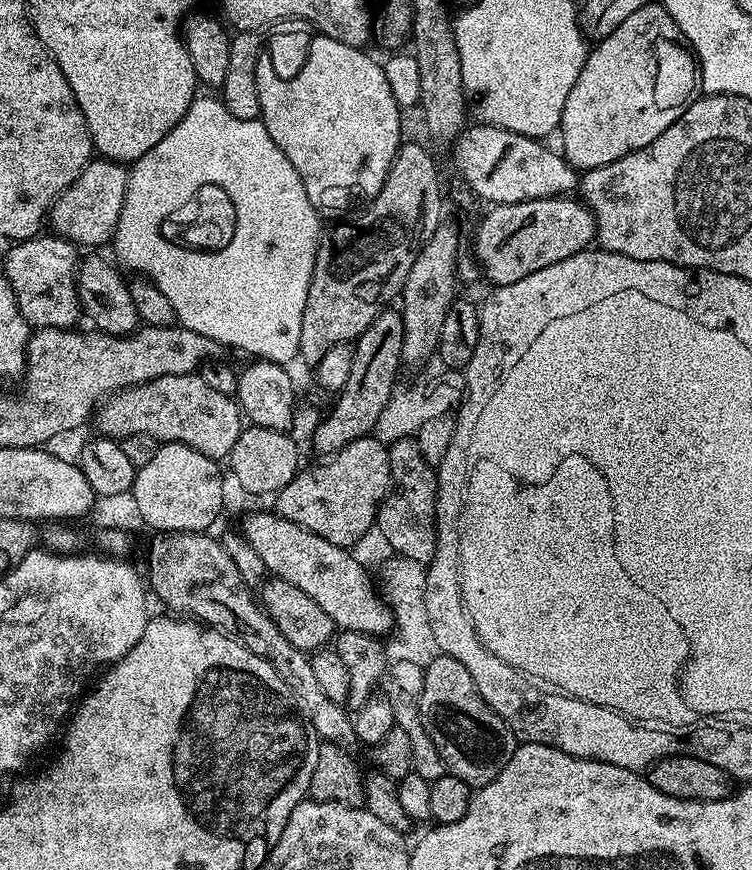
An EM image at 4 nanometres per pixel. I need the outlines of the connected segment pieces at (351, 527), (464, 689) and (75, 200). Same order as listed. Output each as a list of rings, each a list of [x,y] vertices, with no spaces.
[[[372,434],[358,438],[337,452],[321,468],[297,472],[284,489],[275,493],[276,515],[326,538],[339,548],[351,549],[367,531],[374,528],[380,503],[392,486],[388,444]]]
[[[441,654],[425,667],[420,695],[420,717],[426,734],[430,734],[430,742],[434,742],[438,754],[442,754],[445,769],[451,775],[462,778],[462,782],[469,784],[473,790],[489,784],[503,770],[506,762],[510,762],[518,746],[516,735],[508,729],[506,722],[502,722],[502,718],[498,718],[498,714],[494,714],[494,710],[490,710],[490,706],[486,706],[482,694],[478,694],[474,686],[474,678],[470,678],[470,670],[466,670],[466,666],[458,662],[458,658]]]
[[[89,160],[78,179],[53,202],[47,218],[47,223],[52,224],[51,231],[81,249],[100,250],[107,240],[109,243],[115,237],[122,202],[126,198],[128,173],[129,169],[115,160]]]

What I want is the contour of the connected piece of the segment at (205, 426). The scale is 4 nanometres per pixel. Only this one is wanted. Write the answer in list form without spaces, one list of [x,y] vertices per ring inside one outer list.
[[[198,374],[163,376],[133,388],[126,388],[115,396],[109,396],[94,413],[94,425],[97,428],[95,431],[101,436],[123,438],[146,434],[157,442],[185,444],[217,462],[223,461],[234,449],[234,442],[238,440],[242,429],[240,420],[242,421],[242,413],[239,403],[233,397],[218,394],[218,390],[210,390],[210,386],[206,386],[206,382],[202,382]]]

